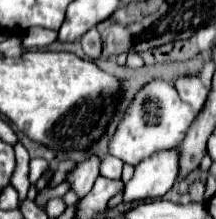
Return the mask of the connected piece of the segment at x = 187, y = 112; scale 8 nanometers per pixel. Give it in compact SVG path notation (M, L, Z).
M159 79L151 81L129 103L123 119L119 121L117 133L109 141L109 153L129 165L139 165L143 159L159 151L177 147L185 139L193 121L195 121L193 109L181 101L173 83L159 81Z

